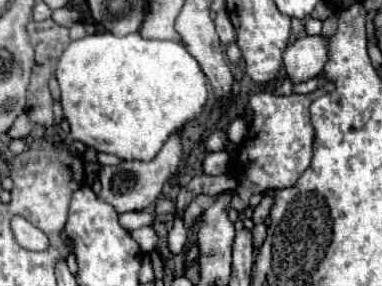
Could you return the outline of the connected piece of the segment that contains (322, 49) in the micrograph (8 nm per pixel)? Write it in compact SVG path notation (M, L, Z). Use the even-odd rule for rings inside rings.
M304 36L298 38L284 52L284 68L294 84L306 82L318 76L328 62L328 42L326 36Z

